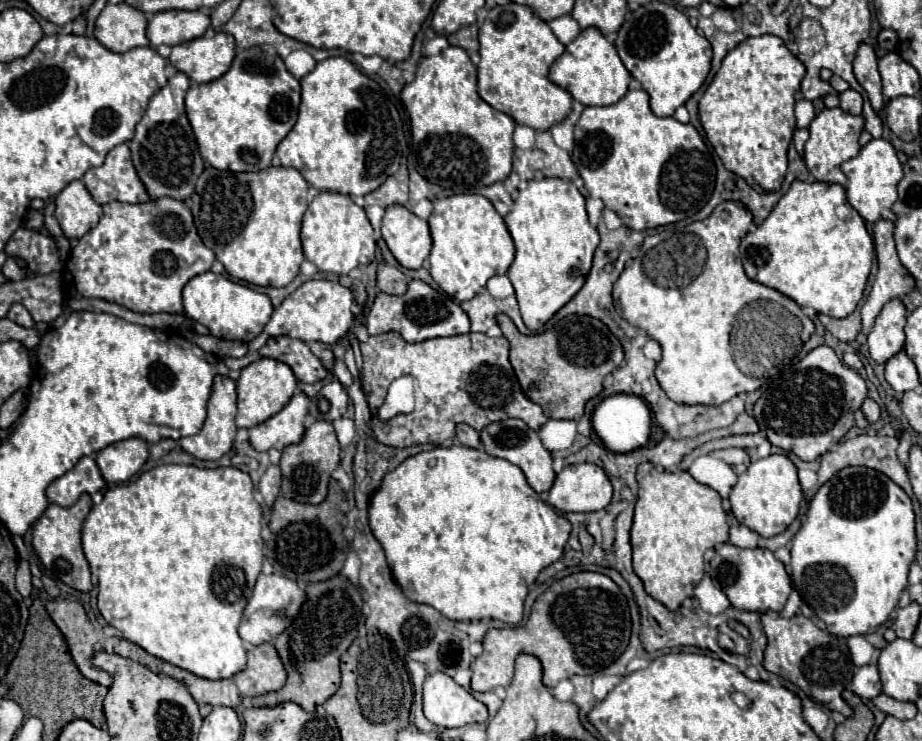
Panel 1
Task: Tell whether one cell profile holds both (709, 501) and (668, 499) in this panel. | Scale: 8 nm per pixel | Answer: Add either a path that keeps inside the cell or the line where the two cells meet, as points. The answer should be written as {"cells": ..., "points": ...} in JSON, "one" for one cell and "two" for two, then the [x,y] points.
{"cells":"one","points":[[689,498]]}

